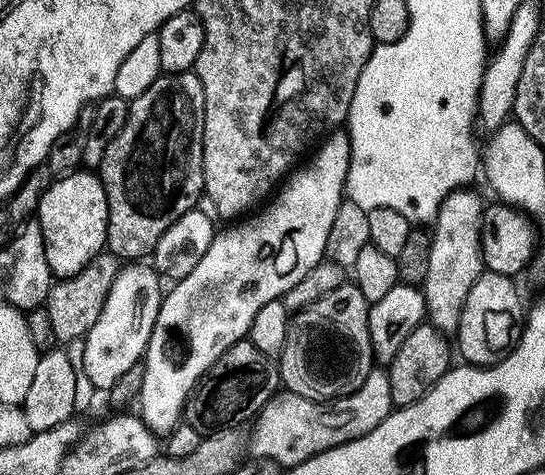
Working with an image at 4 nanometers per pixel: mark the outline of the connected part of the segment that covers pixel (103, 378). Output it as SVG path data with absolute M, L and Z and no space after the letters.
M125 264L118 269L111 284L111 292L107 292L103 312L99 312L99 320L91 324L84 336L86 348L83 350L80 369L97 392L108 392L115 380L123 376L123 372L144 359L145 349L149 346L151 332L155 328L155 320L161 307L161 284L162 279L152 265Z

